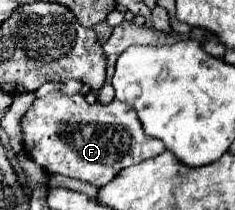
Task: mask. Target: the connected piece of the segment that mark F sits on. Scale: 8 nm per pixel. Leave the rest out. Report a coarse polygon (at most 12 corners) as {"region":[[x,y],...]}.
{"region":[[117,99],[33,101],[25,153],[49,175],[107,185],[165,151]]}

